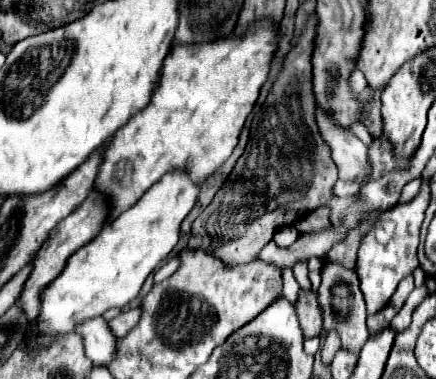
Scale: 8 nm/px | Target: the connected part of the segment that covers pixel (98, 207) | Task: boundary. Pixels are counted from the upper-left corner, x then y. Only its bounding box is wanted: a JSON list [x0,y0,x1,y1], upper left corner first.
[19,193,107,319]

